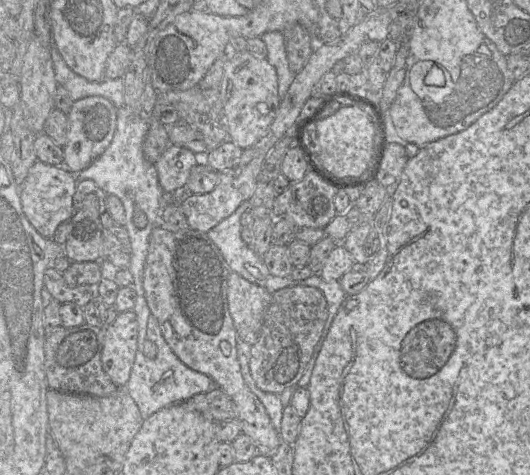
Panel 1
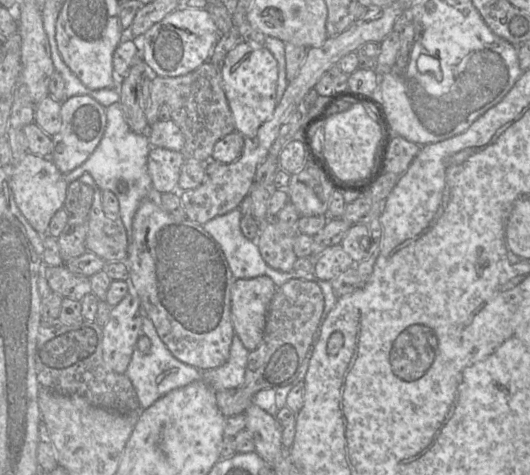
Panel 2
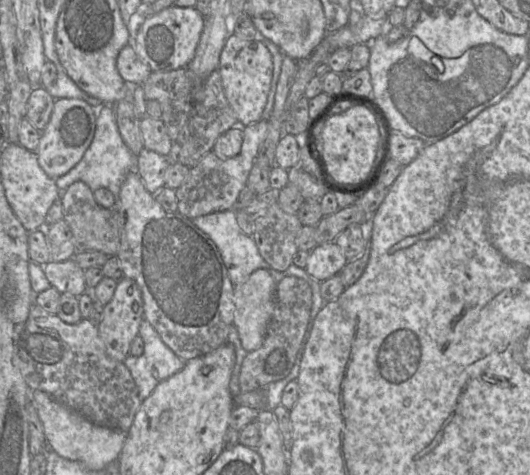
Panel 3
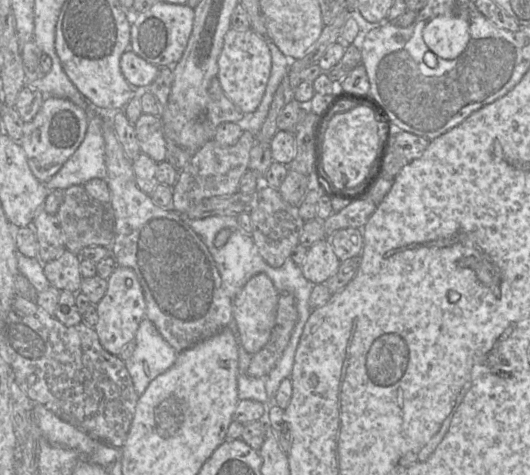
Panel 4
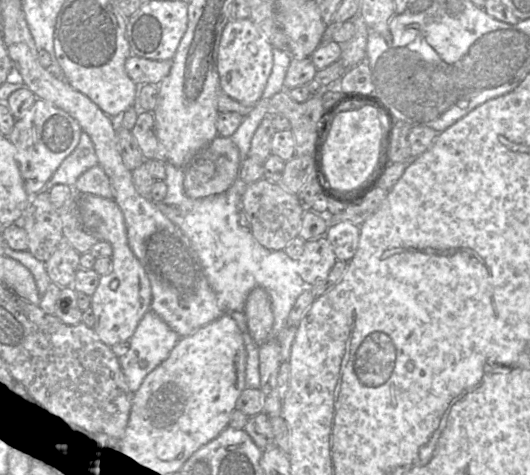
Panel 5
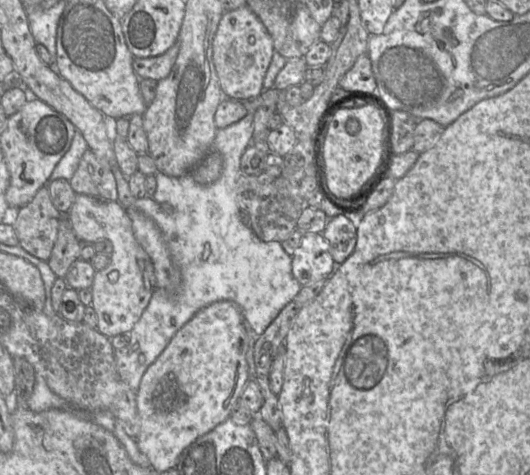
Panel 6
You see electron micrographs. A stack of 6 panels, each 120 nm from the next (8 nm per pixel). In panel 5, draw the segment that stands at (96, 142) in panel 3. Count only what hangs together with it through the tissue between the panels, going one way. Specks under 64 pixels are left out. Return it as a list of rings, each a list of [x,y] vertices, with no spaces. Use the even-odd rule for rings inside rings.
[[[82,131],[77,147],[63,160],[42,191],[49,191],[56,184],[73,187],[84,172],[96,165],[99,163],[94,144],[90,136]]]

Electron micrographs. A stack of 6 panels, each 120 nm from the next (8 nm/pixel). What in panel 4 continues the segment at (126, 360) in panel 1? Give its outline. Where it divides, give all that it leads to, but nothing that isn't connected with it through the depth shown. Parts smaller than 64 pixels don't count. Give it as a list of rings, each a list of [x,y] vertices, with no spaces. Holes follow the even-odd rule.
[[[117,266],[107,282],[107,291],[96,305],[98,322],[95,331],[103,348],[118,356],[128,343],[135,340],[139,325],[146,315],[146,303],[141,284],[131,268]]]

